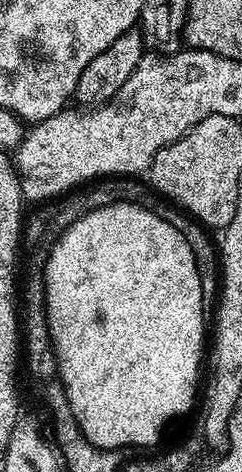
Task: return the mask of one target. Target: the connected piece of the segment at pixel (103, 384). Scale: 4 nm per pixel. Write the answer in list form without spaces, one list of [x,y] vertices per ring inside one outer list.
[[[121,201],[111,205],[99,205],[97,209],[89,209],[81,217],[77,217],[68,228],[58,234],[49,246],[50,258],[46,261],[46,274],[42,277],[42,285],[46,288],[44,296],[44,312],[46,327],[50,330],[52,357],[58,361],[57,378],[62,382],[67,393],[67,403],[72,415],[78,420],[80,431],[96,448],[125,450],[125,445],[154,445],[162,437],[162,428],[169,421],[177,419],[194,405],[194,396],[199,396],[198,368],[204,365],[204,345],[202,336],[207,336],[208,325],[202,322],[202,284],[196,267],[196,259],[188,239],[172,223],[165,221],[153,208],[132,201]]]

